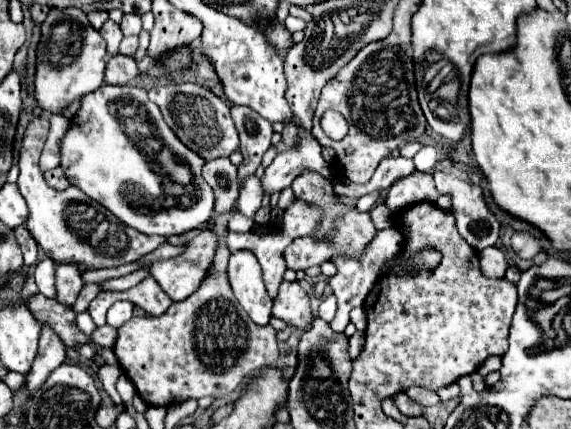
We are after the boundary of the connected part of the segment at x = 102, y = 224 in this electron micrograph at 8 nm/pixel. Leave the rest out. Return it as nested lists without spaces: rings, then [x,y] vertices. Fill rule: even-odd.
[[[34,117],[28,123],[22,139],[20,157],[18,157],[18,167],[20,167],[18,189],[26,199],[30,211],[24,225],[50,259],[62,263],[78,261],[92,269],[100,269],[100,267],[132,263],[138,257],[154,251],[160,243],[164,243],[164,237],[144,235],[140,231],[130,229],[128,225],[118,221],[118,217],[114,217],[108,209],[104,209],[100,203],[86,197],[86,193],[82,193],[78,187],[68,187],[64,191],[52,189],[44,181],[42,171],[38,169],[38,157],[46,141],[46,133],[48,133],[48,119],[42,121],[40,117]]]

